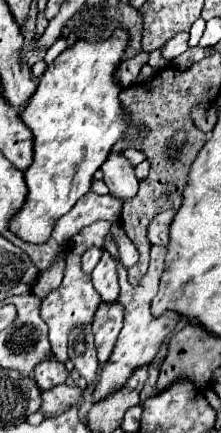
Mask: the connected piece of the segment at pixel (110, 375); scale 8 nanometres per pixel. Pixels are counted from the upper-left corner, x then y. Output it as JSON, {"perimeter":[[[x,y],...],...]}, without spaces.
{"perimeter":[[[108,234],[108,236],[106,236],[106,240],[104,240],[104,250],[106,250],[106,252],[108,252],[108,254],[110,254],[110,256],[112,256],[112,258],[114,258],[114,260],[117,260],[120,262],[120,265],[118,266],[118,282],[120,282],[120,298],[118,298],[118,302],[120,302],[120,304],[122,304],[122,306],[124,306],[124,328],[122,328],[122,332],[120,332],[120,336],[118,336],[118,340],[116,340],[116,346],[114,346],[114,350],[112,350],[112,354],[110,354],[110,358],[108,358],[108,362],[106,362],[106,364],[104,364],[104,368],[102,368],[102,372],[100,372],[100,376],[98,376],[98,382],[96,382],[96,390],[94,390],[94,394],[92,394],[92,398],[94,398],[94,402],[100,402],[100,400],[102,400],[102,398],[104,398],[104,396],[110,396],[110,392],[112,392],[112,390],[114,390],[114,392],[116,392],[116,388],[122,388],[122,386],[124,386],[124,384],[126,384],[126,382],[128,382],[128,376],[132,376],[132,372],[134,372],[134,370],[136,370],[136,368],[142,368],[142,366],[144,366],[144,364],[150,364],[150,362],[152,362],[152,360],[154,360],[154,356],[156,356],[156,352],[158,352],[158,348],[160,348],[160,344],[162,344],[162,340],[164,340],[164,338],[166,338],[166,336],[168,336],[168,334],[170,334],[170,332],[172,332],[172,330],[174,330],[174,326],[176,326],[176,322],[178,322],[178,320],[180,320],[180,316],[178,316],[178,314],[176,314],[176,312],[164,312],[164,314],[162,314],[162,316],[160,316],[160,318],[154,318],[154,316],[152,316],[152,312],[150,312],[150,300],[152,300],[152,298],[154,298],[154,296],[156,296],[156,292],[158,292],[158,284],[160,284],[160,274],[162,274],[162,272],[164,272],[164,256],[166,256],[166,248],[164,248],[164,246],[152,246],[152,250],[150,250],[150,266],[148,266],[148,272],[146,272],[146,274],[144,274],[144,276],[142,276],[142,280],[140,280],[140,284],[138,284],[138,286],[134,286],[134,288],[132,288],[132,286],[130,286],[130,284],[128,284],[128,280],[126,280],[126,268],[124,268],[124,266],[121,264],[121,260],[120,260],[119,254],[118,254],[116,243],[115,243],[115,240],[114,240],[112,234]]]}

